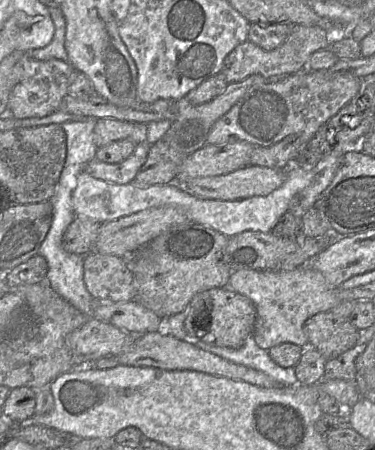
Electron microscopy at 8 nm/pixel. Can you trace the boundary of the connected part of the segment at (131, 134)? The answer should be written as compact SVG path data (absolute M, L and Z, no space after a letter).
M100 118L95 122L94 143L100 148L111 142L127 139L136 144L146 141L147 125L111 118Z

